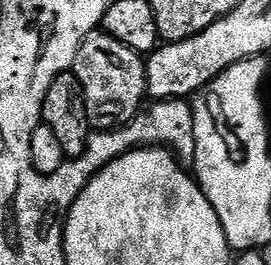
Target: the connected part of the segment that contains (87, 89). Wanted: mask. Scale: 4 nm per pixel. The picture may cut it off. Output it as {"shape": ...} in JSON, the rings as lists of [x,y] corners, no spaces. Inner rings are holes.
{"shape":[[[102,31],[92,33],[81,43],[73,72],[79,84],[81,108],[88,126],[95,131],[127,125],[140,113],[143,97],[148,96],[144,58]]]}

